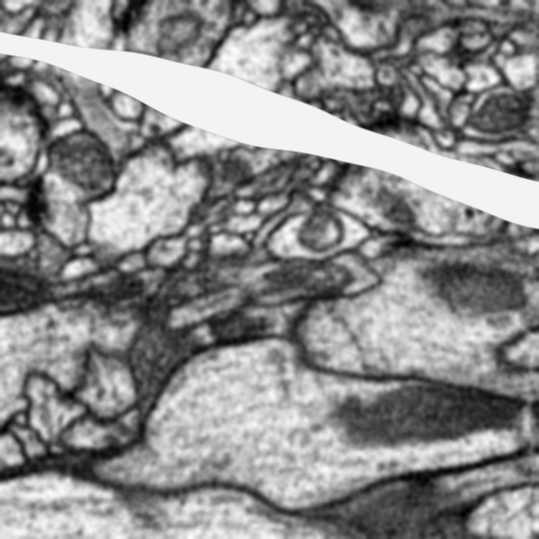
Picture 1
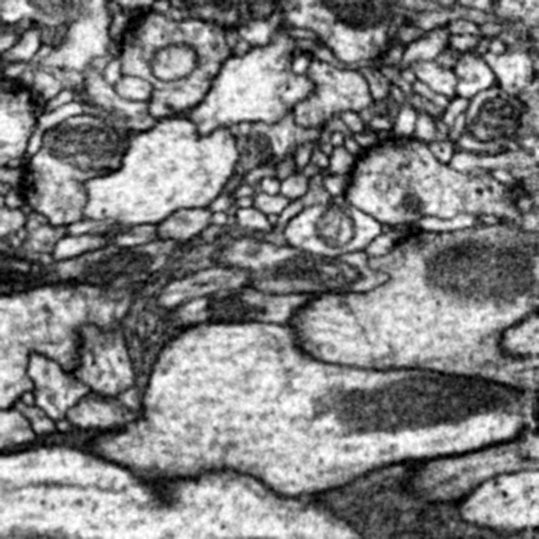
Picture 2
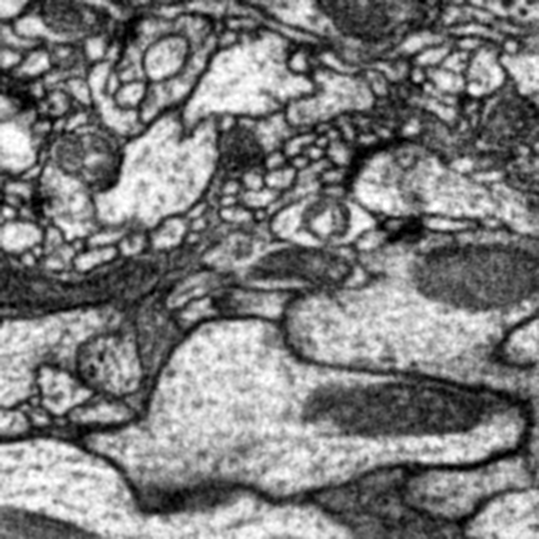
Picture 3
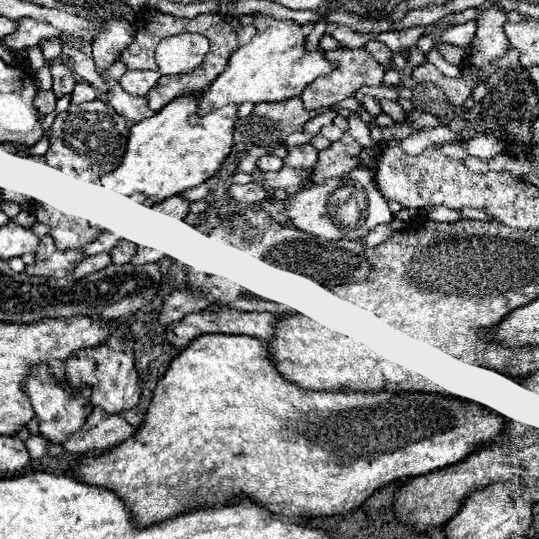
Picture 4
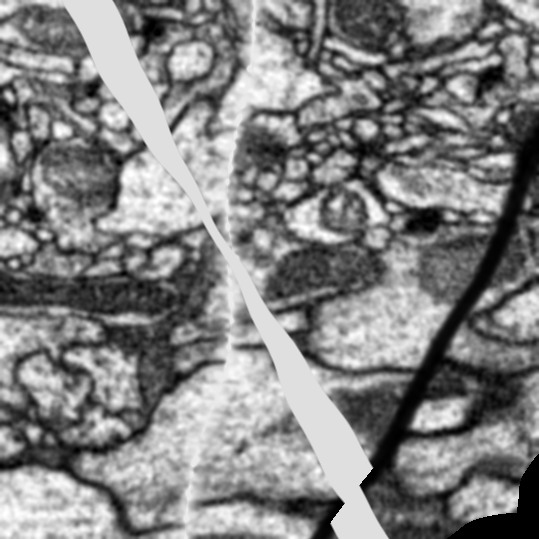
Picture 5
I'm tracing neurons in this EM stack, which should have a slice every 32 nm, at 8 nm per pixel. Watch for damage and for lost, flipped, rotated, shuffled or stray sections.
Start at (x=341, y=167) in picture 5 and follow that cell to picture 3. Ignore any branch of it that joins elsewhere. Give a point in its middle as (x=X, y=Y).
(x=308, y=183)

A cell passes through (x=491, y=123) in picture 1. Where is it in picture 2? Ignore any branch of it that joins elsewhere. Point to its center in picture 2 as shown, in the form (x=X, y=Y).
(x=494, y=117)

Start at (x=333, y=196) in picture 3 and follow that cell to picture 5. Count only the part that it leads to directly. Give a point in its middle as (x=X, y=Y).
(x=335, y=215)

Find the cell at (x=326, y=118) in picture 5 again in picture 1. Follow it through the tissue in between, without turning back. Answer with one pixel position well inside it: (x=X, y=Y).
(x=335, y=65)

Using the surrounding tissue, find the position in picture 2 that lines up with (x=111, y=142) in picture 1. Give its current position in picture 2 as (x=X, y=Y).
(x=118, y=122)

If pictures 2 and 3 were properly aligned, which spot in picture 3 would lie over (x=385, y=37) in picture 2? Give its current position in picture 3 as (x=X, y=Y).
(x=392, y=42)

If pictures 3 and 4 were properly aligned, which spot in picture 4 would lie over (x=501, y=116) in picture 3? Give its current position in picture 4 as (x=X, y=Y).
(x=502, y=91)

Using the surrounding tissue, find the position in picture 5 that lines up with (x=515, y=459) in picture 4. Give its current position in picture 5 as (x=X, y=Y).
(x=526, y=433)

